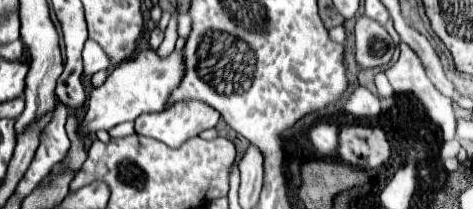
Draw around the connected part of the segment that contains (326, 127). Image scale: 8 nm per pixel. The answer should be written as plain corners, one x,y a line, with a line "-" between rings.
323,122
323,124
317,124
311,132
309,132
309,138
311,138
311,142
313,142
313,146
315,146
315,150
319,152
319,154
323,154
323,156
329,156
329,154
333,154
335,150
337,150
337,140
339,140
339,136
337,136
339,132
337,132
337,126
335,124
327,124
327,122

